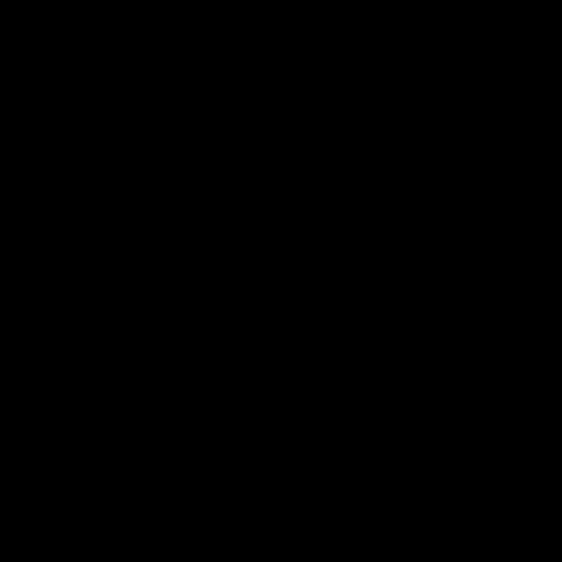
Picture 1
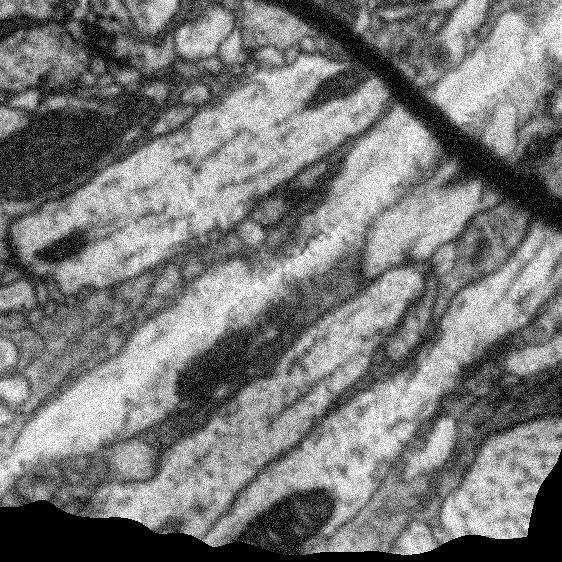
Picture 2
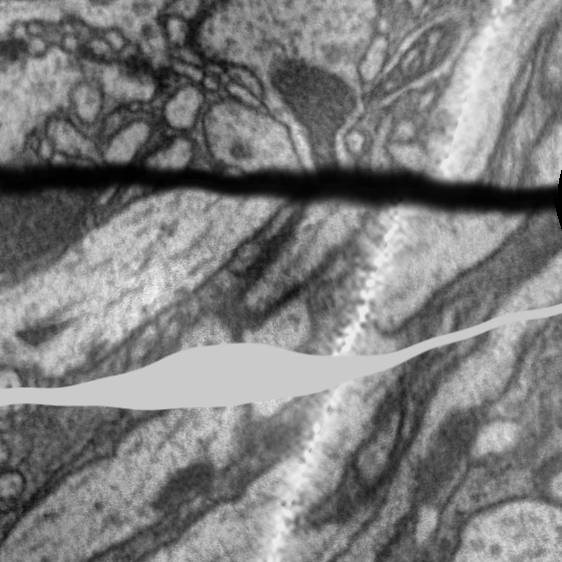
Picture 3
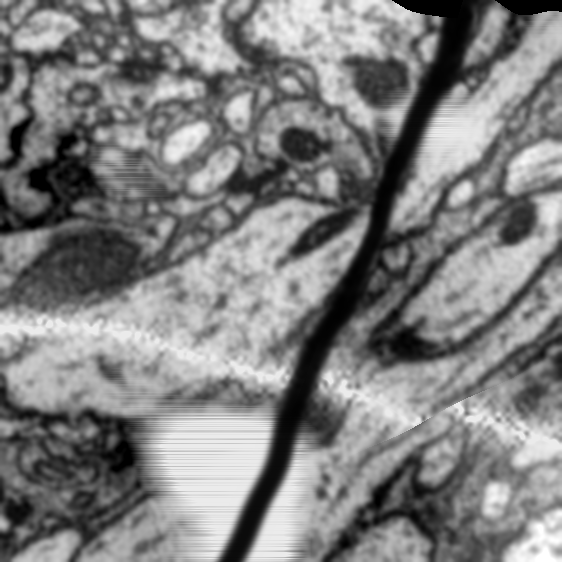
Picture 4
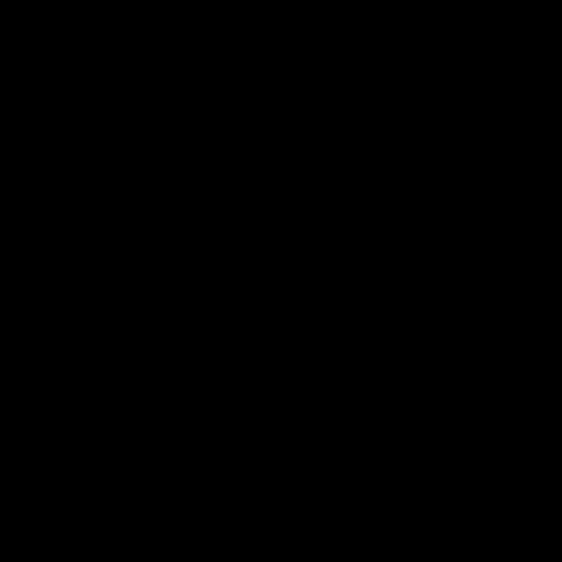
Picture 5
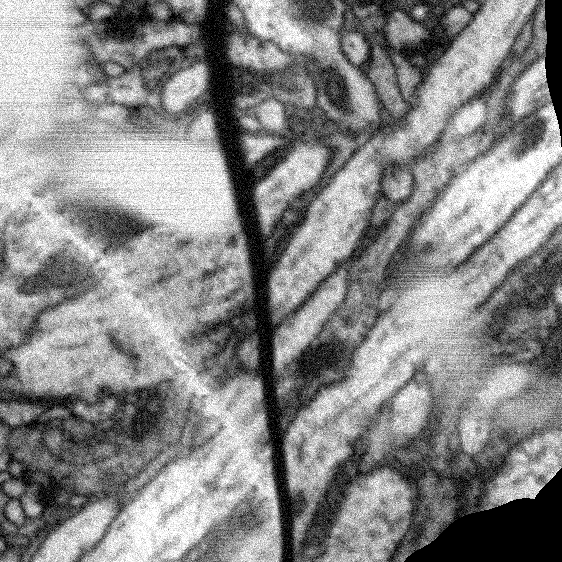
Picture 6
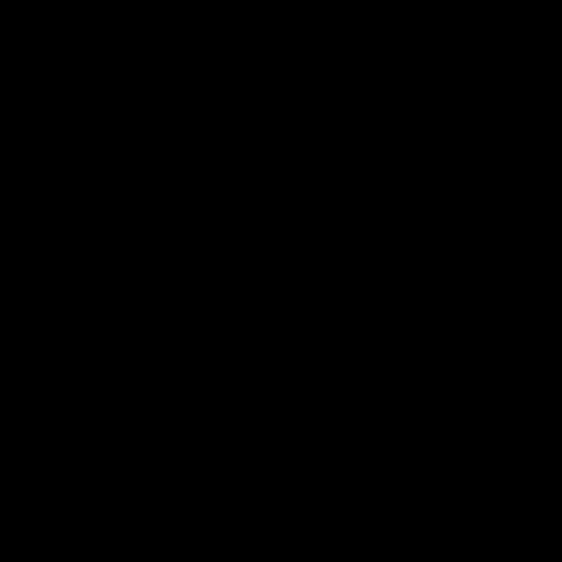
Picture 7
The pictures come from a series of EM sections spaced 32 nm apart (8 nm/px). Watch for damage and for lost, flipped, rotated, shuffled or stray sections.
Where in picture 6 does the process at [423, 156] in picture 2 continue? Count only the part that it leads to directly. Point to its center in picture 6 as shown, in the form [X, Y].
[397, 181]

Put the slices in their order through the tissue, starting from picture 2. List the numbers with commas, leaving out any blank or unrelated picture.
2, 3, 4, 6

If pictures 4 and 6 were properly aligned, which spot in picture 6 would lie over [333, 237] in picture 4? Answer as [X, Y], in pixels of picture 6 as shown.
[278, 167]

